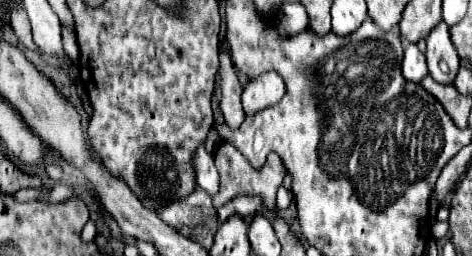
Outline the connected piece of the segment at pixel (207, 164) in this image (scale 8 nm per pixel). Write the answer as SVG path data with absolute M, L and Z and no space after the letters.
M201 142L197 146L197 150L193 152L193 168L195 168L197 186L205 188L205 192L215 196L217 188L219 188L219 176L217 176L217 168L213 164L213 156L209 156L209 152L205 150L205 142Z

